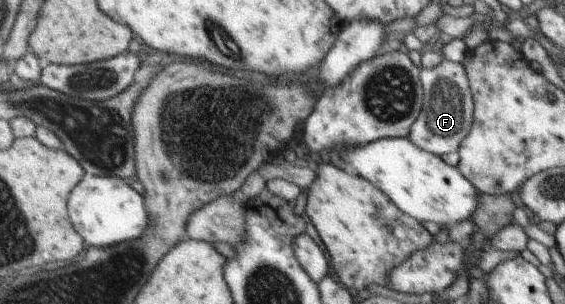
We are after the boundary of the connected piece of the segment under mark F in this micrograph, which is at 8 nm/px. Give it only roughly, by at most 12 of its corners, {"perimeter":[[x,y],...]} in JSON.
{"perimeter":[[421,67],[423,109],[408,138],[457,154],[474,101],[466,67]]}

